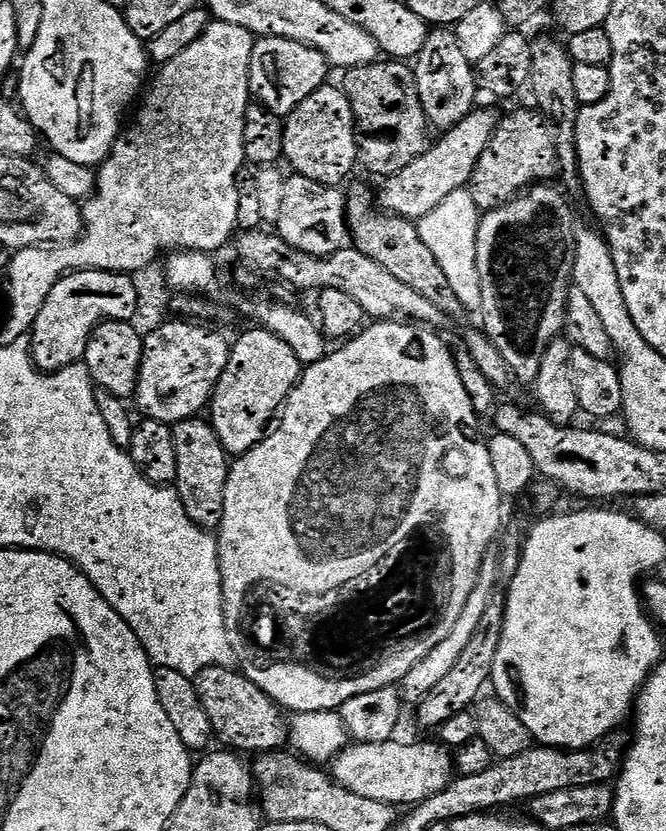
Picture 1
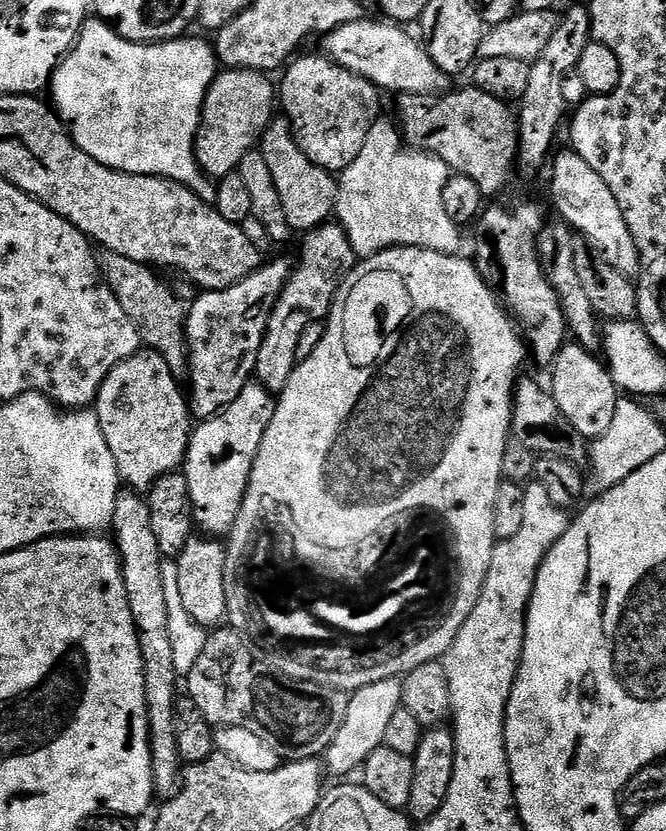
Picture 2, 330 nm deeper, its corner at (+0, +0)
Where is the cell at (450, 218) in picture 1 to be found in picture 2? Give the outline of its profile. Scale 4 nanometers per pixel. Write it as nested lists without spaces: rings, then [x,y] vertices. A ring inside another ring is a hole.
[[[378,118],[367,134],[366,144],[358,158],[339,175],[339,194],[335,215],[357,257],[367,258],[388,248],[425,248],[442,254],[461,251],[461,227],[447,214],[442,199],[446,182],[452,175],[448,164],[435,155],[413,148],[405,142],[403,133],[391,120]]]

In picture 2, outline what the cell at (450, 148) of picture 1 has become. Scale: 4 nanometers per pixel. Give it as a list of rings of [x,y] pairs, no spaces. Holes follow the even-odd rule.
[[[339,223],[321,224],[319,228],[307,233],[303,240],[304,245],[300,248],[300,264],[298,260],[298,263],[293,267],[292,276],[289,280],[285,280],[282,294],[277,298],[274,310],[270,314],[270,322],[266,326],[262,346],[258,346],[254,376],[259,384],[266,386],[266,390],[273,394],[283,392],[286,382],[290,382],[290,374],[294,374],[298,363],[296,351],[298,350],[298,342],[302,338],[302,330],[306,330],[306,326],[323,321],[327,317],[332,310],[332,302],[340,292],[344,280],[352,273],[353,268],[358,263],[356,251],[350,246],[350,238],[347,237]]]

